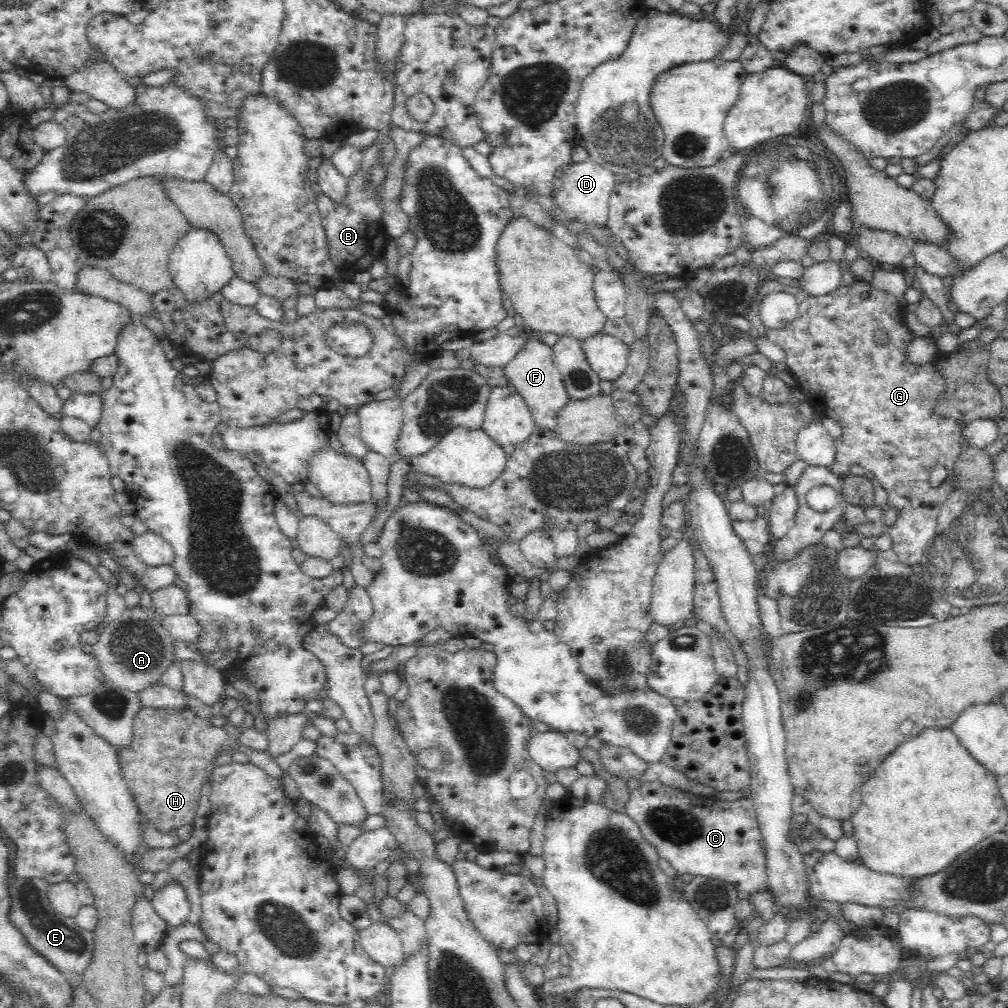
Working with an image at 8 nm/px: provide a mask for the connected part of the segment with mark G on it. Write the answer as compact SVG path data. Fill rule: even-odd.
M770 277L766 282L764 282L764 284L762 284L762 288L758 290L758 294L759 298L751 306L751 309L748 311L746 316L751 324L747 336L752 338L754 341L760 337L766 337L770 343L780 347L780 349L784 351L784 355L786 355L784 362L786 363L786 366L788 366L786 372L787 378L795 383L796 387L806 394L807 400L814 411L819 411L824 417L836 420L836 422L838 422L838 424L842 427L842 435L835 438L837 457L835 463L832 464L830 468L831 471L834 474L837 474L838 477L842 478L849 474L849 467L854 464L860 465L866 470L866 472L869 471L874 474L878 483L880 483L880 486L884 488L888 494L888 505L892 508L896 507L896 509L900 509L900 511L902 511L900 512L900 515L898 515L896 523L892 525L892 528L889 530L889 536L892 539L892 551L896 553L899 562L904 563L904 565L911 567L913 564L920 563L923 560L924 552L928 547L928 542L933 538L932 536L936 534L938 516L940 515L942 508L944 508L944 504L946 504L948 496L950 496L950 493L953 491L953 482L955 480L955 462L958 460L961 453L961 446L960 443L958 443L961 427L954 419L940 417L932 411L933 405L936 404L937 393L944 388L944 383L942 383L940 375L936 375L936 371L933 370L935 364L925 364L924 366L918 367L906 361L906 346L908 346L908 342L912 340L912 333L904 327L904 318L902 318L906 308L895 295L892 295L888 291L878 290L878 288L874 288L874 286L870 286L868 282L863 282L860 279L856 280L856 282L851 286L841 285L838 289L829 292L827 295L813 297L798 291L798 289L794 288L794 286L791 287L788 285L782 285L773 277ZM776 291L785 291L793 294L797 300L799 311L797 317L792 320L788 326L784 326L784 328L766 328L759 315L761 300L767 294ZM877 329L881 329L889 336L889 342L887 345L881 345L875 342L874 336ZM936 466L944 466L947 470L948 476L942 484L940 484L940 486L933 488L929 482L930 472L932 472Z

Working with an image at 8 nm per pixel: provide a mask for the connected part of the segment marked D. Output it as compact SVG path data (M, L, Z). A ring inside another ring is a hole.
M591 158L585 162L570 162L569 165L570 168L564 171L561 189L554 198L556 205L564 212L565 219L575 216L584 220L589 226L607 224L608 202L615 187L615 173Z

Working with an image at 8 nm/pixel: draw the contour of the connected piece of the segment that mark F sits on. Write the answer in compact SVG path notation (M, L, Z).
M523 328L520 331L520 338L524 344L516 352L516 356L502 369L516 392L524 397L535 426L553 430L556 428L558 411L568 404L569 398L564 381L562 381L562 375L554 364L552 347L544 344L542 335L535 331Z

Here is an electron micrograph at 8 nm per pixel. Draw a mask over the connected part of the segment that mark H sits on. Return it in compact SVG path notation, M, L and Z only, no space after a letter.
M144 706L136 713L133 728L135 738L131 747L123 748L118 752L121 772L129 792L135 793L143 814L162 832L168 833L173 828L178 829L184 824L192 824L208 763L216 758L222 743L227 740L226 729L210 725L190 709L176 712Z

